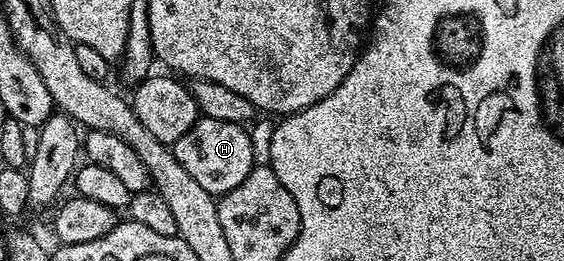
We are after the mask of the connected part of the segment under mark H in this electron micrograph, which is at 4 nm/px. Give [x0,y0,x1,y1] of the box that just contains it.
[173,116,257,196]

